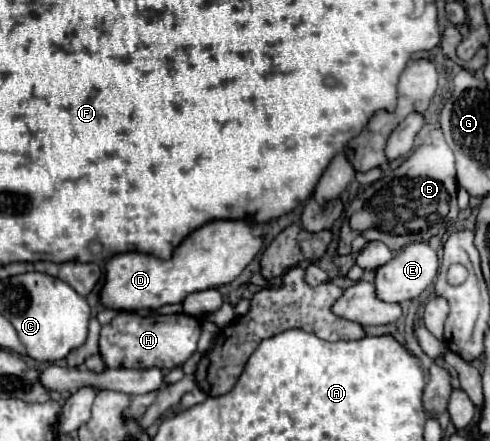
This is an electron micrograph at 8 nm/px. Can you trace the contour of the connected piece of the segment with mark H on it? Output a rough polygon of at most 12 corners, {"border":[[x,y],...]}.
{"border":[[119,312],[101,328],[109,368],[181,366],[201,322]]}

